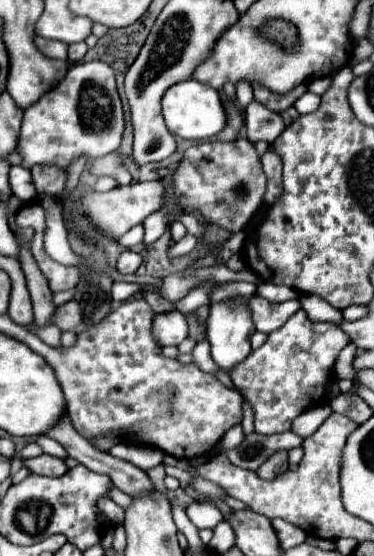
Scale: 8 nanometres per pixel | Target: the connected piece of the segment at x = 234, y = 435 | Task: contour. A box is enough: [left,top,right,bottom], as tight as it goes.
[219,426,243,454]

